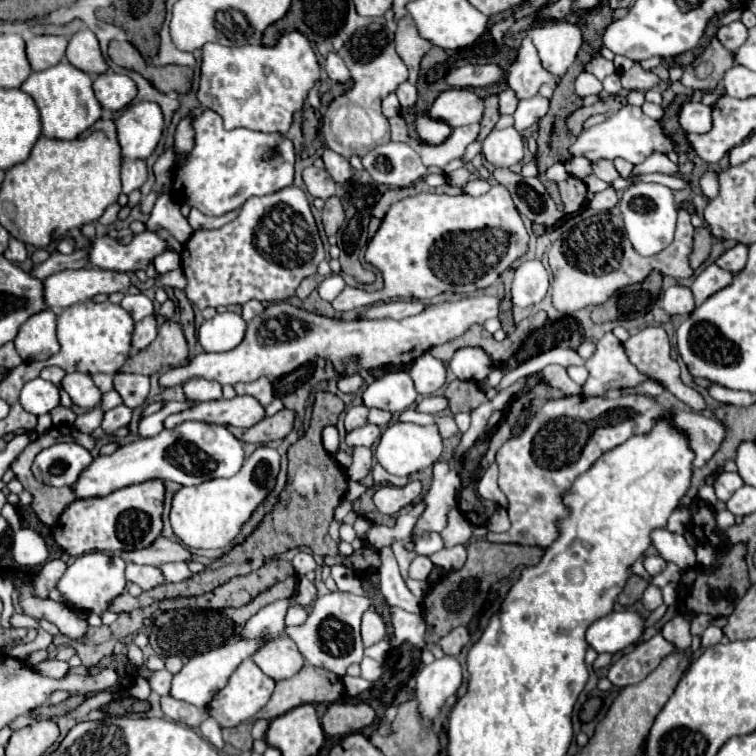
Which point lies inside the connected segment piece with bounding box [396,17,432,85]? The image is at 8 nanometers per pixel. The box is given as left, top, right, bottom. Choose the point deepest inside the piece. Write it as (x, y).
(411, 47)

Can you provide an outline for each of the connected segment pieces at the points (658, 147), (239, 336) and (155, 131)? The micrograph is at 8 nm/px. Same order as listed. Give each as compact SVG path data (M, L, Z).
M626 105L620 111L612 113L604 123L582 131L576 139L576 143L570 147L570 153L574 157L584 155L590 161L622 157L634 165L642 163L650 153L656 153L656 151L670 153L670 151L674 151L674 143L670 141L670 137L664 135L662 125L656 119L650 119L648 115L644 115L644 111L640 107L634 107L634 105Z
M226 311L204 321L198 329L198 341L204 351L230 351L242 343L246 335L246 321L242 315Z
M132 103L116 121L122 157L148 159L162 137L162 109L158 103Z

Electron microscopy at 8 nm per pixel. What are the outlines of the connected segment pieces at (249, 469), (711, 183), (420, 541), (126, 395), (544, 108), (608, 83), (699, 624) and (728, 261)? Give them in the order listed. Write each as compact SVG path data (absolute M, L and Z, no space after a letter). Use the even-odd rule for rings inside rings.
M258 447L242 465L242 469L228 479L210 479L200 485L182 487L174 499L172 499L172 511L170 511L170 523L176 533L176 537L190 549L218 549L230 545L236 535L242 531L242 525L252 517L258 505L262 505L268 497L268 493L276 485L276 477L280 471L280 453L272 447Z
M706 173L706 175L702 175L702 179L700 179L700 187L702 187L702 191L704 191L706 197L716 197L716 193L718 193L716 173Z
M426 531L426 535L418 535L418 539L414 539L414 551L418 555L432 555L440 549L444 549L444 541L436 531Z
M116 373L114 375L114 389L120 393L124 405L138 407L144 403L150 391L150 377L134 375L134 373Z
M542 95L522 99L514 113L514 127L518 131L526 131L530 125L540 121L548 113L548 109L550 109L550 99L546 99Z
M618 73L606 77L602 83L604 83L604 91L606 91L608 95L618 95L620 89L622 89L622 87L620 87L620 77L618 77Z
M700 614L695 616L691 621L690 632L692 636L697 636L699 633L703 633L703 631L710 625L713 621L713 617L711 615Z
M738 243L736 247L728 249L728 251L716 261L716 265L722 267L724 271L738 273L738 271L742 271L742 267L746 265L746 259L748 259L748 247L742 245L742 243Z

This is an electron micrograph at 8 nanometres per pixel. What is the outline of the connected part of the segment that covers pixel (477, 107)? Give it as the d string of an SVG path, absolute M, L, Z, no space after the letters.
M450 89L440 93L428 113L434 119L446 121L452 129L470 123L480 123L484 113L484 99L480 99L470 89Z

